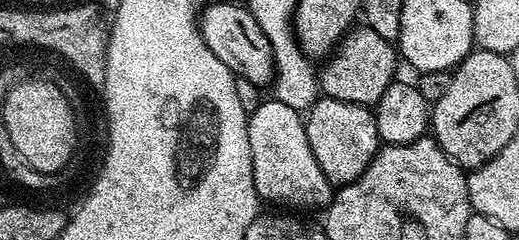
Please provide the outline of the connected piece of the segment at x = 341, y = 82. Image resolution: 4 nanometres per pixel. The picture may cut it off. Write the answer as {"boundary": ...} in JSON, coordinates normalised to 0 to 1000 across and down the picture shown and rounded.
{"boundary":[[[690,104],[674,121],[642,217],[617,263],[617,388],[630,408],[717,450],[726,438],[730,400],[761,338],[763,308],[757,304],[765,292],[765,258],[769,275],[769,225],[751,163],[730,150],[730,133],[713,108]]]}

